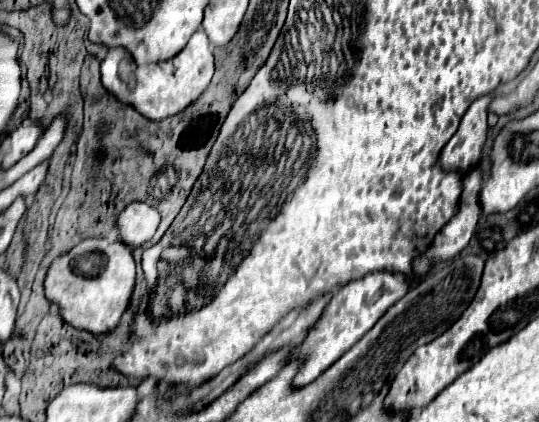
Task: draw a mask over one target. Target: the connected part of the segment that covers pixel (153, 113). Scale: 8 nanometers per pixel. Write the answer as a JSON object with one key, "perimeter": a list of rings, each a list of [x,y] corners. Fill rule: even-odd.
{"perimeter":[[[204,30],[192,34],[190,42],[182,48],[180,54],[166,62],[146,64],[138,70],[132,54],[124,46],[112,46],[106,58],[102,60],[102,84],[118,100],[132,104],[150,120],[162,120],[166,116],[182,112],[190,102],[194,102],[210,84],[214,74],[214,54]]]}

